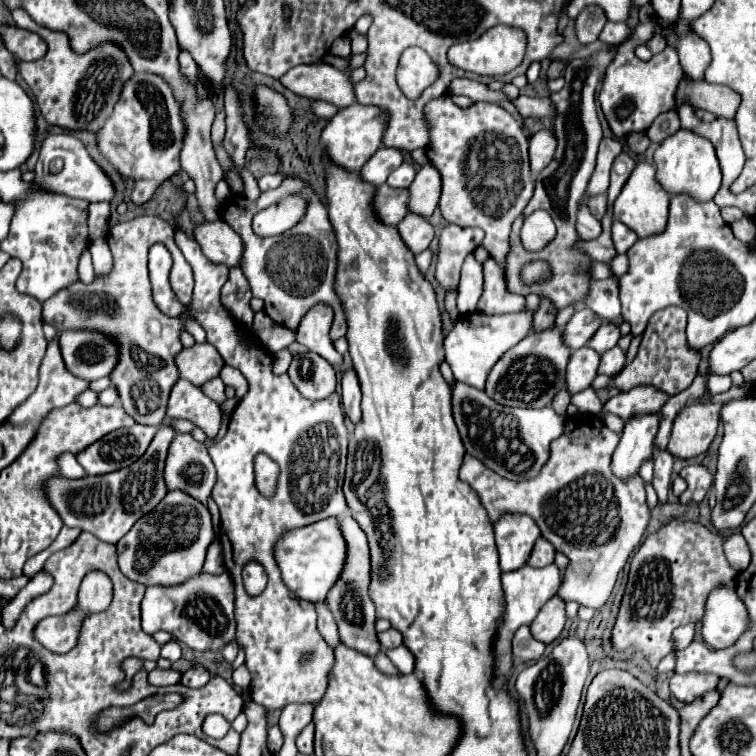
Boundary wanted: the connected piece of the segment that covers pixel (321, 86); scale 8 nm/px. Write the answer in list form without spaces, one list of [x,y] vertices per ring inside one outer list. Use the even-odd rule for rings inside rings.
[[[326,62],[296,66],[288,70],[280,82],[302,98],[326,100],[338,108],[346,108],[356,102],[354,84],[348,74]]]

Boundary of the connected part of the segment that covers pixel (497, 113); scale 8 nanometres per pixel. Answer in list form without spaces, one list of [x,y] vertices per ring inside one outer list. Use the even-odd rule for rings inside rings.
[[[442,96],[424,106],[426,120],[432,126],[428,158],[442,174],[440,210],[450,224],[478,226],[486,232],[482,246],[500,266],[510,250],[508,234],[516,216],[532,198],[534,178],[530,174],[528,136],[520,124],[498,104],[476,102],[462,110],[450,96]]]

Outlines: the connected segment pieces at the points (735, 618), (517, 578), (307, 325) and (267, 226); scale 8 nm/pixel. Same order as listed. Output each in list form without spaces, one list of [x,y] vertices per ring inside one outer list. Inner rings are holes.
[[[718,586],[710,592],[702,624],[702,638],[710,648],[726,648],[746,630],[746,608],[730,586]]]
[[[556,564],[544,566],[544,568],[520,568],[516,572],[506,572],[502,574],[502,590],[504,590],[504,616],[498,622],[498,630],[496,630],[496,640],[494,640],[494,676],[496,678],[504,678],[510,668],[514,666],[514,656],[512,656],[512,636],[520,626],[530,626],[532,620],[536,618],[538,610],[544,606],[546,600],[550,600],[558,588],[562,584],[562,576],[560,570],[556,568]]]
[[[316,304],[300,322],[296,330],[298,334],[296,342],[304,344],[310,352],[316,352],[324,360],[328,360],[332,366],[340,366],[344,358],[334,350],[330,342],[330,336],[328,336],[330,322],[332,322],[332,308],[328,308],[326,304]]]
[[[288,196],[276,206],[258,212],[254,216],[252,230],[258,236],[278,236],[288,228],[292,228],[304,216],[304,210],[306,210],[306,202],[302,198]]]

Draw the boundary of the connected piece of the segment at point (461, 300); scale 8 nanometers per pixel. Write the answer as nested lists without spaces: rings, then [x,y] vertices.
[[[470,252],[462,266],[462,278],[458,286],[458,310],[462,316],[472,314],[476,310],[478,298],[483,291],[483,266]]]

